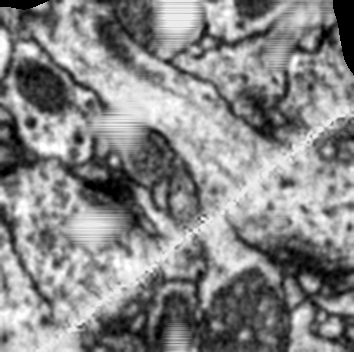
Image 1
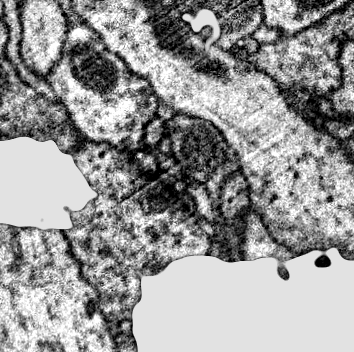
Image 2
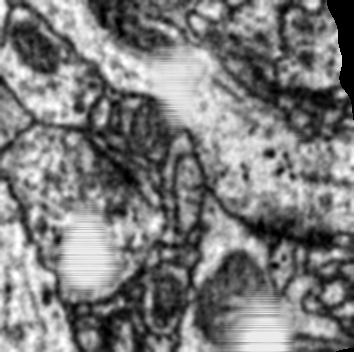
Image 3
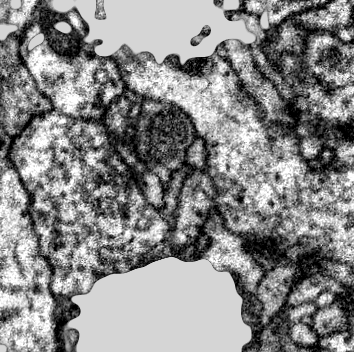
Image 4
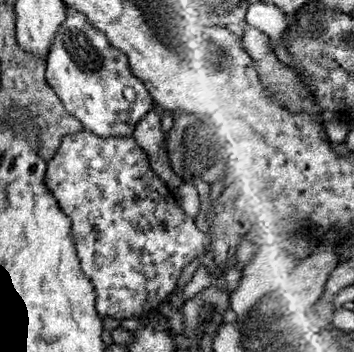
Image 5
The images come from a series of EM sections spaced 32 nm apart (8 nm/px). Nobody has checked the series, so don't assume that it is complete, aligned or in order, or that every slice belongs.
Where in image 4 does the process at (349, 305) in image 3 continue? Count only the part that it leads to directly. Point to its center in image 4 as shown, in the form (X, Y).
(342, 343)

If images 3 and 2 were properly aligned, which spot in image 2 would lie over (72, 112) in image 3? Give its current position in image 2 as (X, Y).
(123, 130)

